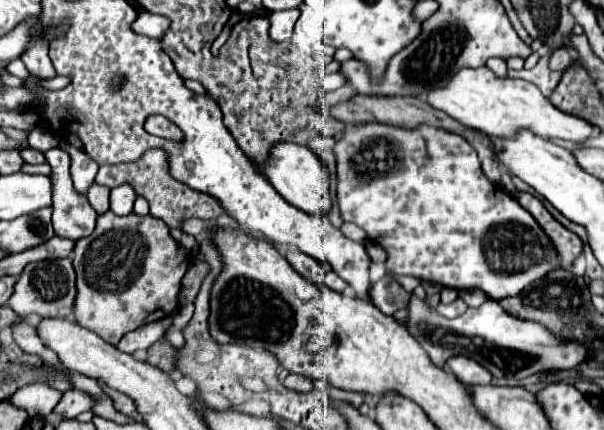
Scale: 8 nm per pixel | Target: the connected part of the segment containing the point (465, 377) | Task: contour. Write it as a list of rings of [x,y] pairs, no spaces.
[[[451,356],[447,360],[447,368],[467,386],[473,384],[491,384],[491,372],[479,366],[479,362],[463,356]]]

